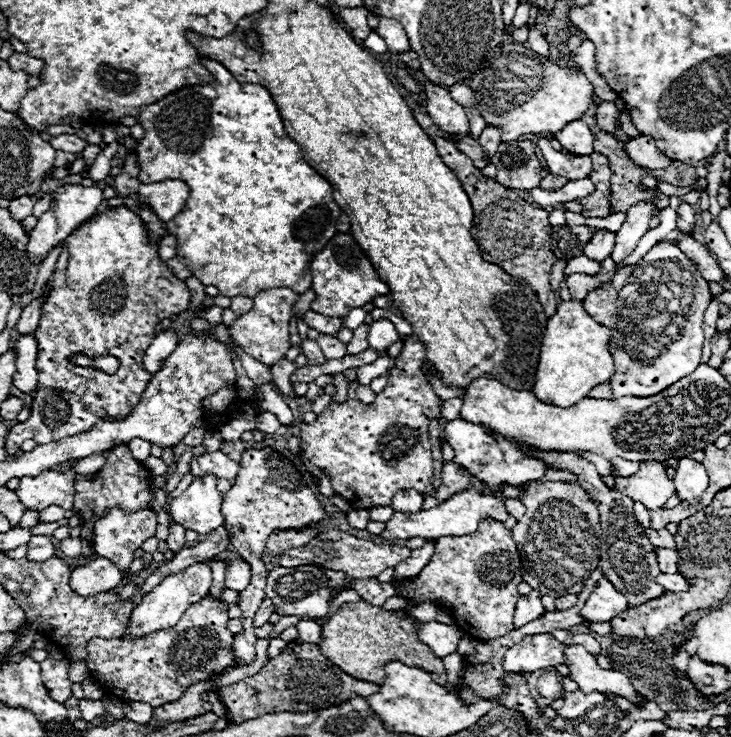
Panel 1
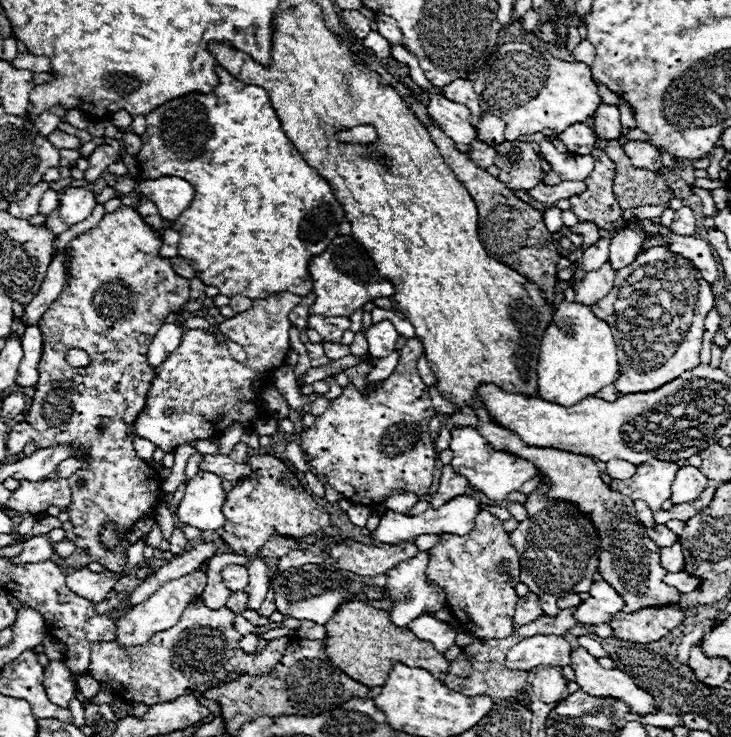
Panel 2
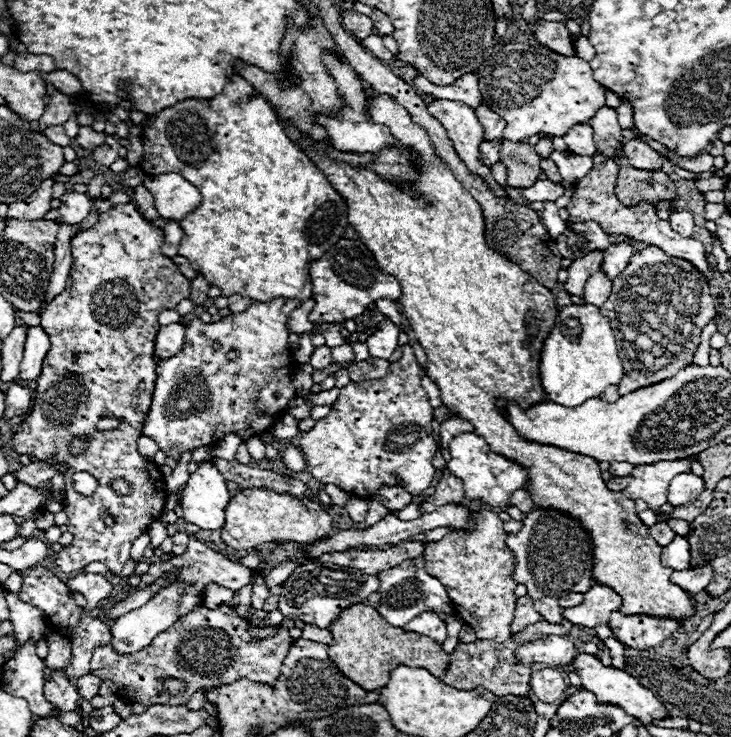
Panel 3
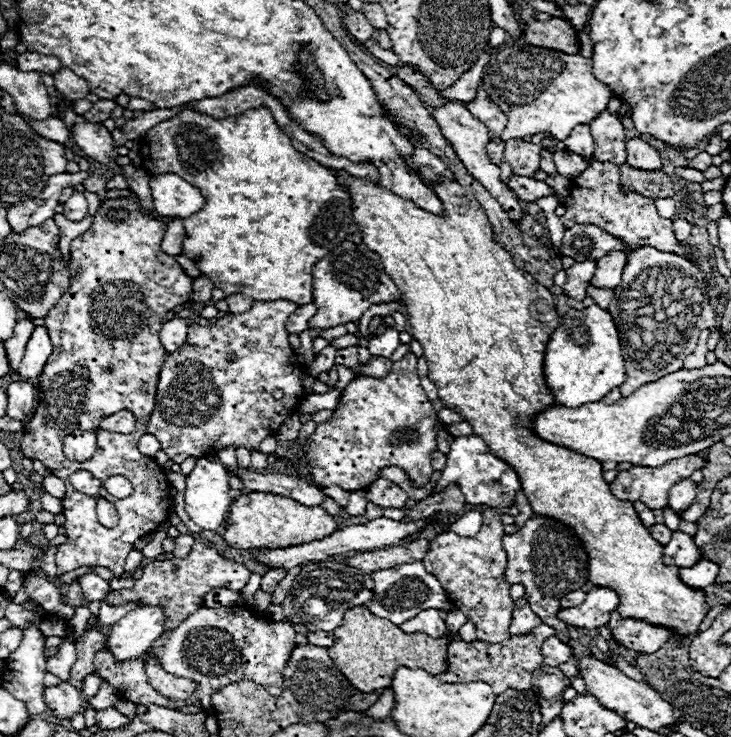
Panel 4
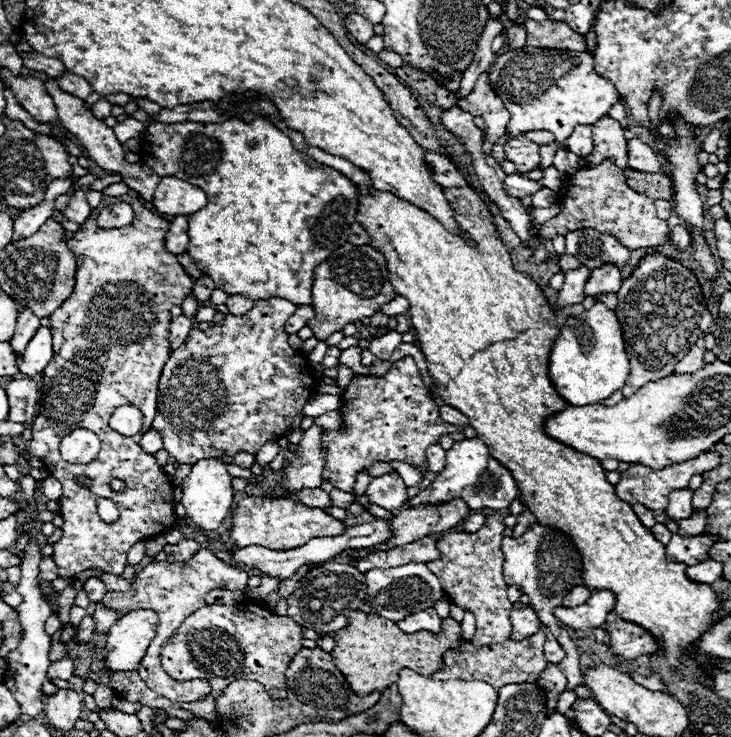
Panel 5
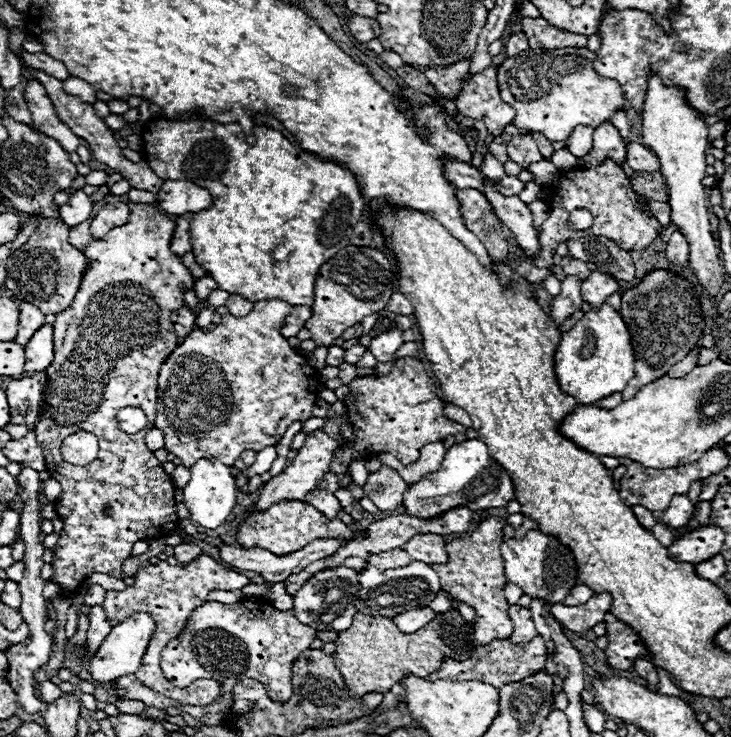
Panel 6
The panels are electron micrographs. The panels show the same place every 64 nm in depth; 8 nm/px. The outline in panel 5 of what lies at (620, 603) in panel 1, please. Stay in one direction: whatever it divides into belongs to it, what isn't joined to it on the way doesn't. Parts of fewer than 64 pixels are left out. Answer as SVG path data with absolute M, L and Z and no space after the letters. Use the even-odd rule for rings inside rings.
M594 590L586 604L574 608L556 606L554 616L572 630L590 630L606 622L606 616L608 612L614 610L614 604L616 604L616 596L612 592Z

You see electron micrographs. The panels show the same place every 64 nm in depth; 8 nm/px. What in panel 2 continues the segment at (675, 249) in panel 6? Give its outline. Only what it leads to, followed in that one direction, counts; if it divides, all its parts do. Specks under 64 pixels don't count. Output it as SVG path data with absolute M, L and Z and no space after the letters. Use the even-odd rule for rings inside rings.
M682 206L672 222L672 232L676 234L684 234L684 236L692 236L696 230L696 218L692 214L692 210L688 206Z

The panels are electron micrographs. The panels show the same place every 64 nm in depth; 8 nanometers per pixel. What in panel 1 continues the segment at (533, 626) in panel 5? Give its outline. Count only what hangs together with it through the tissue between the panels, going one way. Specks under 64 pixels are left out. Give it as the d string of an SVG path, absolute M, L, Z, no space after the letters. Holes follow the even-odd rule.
M532 590L526 596L520 596L516 602L516 612L514 612L514 626L524 626L524 622L536 620L540 614L544 614L542 606L542 594L538 590Z

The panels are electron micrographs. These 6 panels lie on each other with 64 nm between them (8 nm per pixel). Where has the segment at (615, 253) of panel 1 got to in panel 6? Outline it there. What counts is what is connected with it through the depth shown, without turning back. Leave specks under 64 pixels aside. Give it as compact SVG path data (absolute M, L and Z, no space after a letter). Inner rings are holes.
M592 272L590 278L582 282L582 298L584 302L590 304L590 308L596 308L596 310L606 302L608 296L612 296L618 290L620 290L618 282L608 274Z

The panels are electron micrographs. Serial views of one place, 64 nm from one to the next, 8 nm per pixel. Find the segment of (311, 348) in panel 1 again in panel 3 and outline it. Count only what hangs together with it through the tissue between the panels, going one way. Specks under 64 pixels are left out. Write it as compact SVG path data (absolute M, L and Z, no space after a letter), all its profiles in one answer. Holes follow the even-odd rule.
M320 346L320 348L314 348L312 356L310 356L310 366L314 370L322 370L326 366L332 364L332 352L328 346Z

